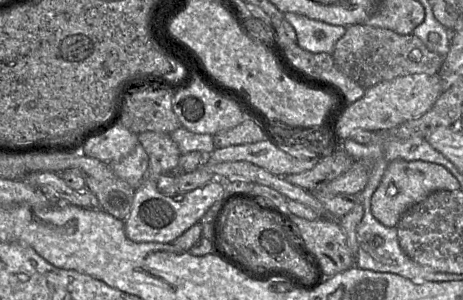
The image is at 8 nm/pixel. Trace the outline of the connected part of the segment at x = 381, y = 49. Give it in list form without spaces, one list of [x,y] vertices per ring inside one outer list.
[[[368,24],[348,26],[332,53],[336,66],[363,88],[403,75],[437,74],[443,58],[430,50],[414,33],[401,35]]]

